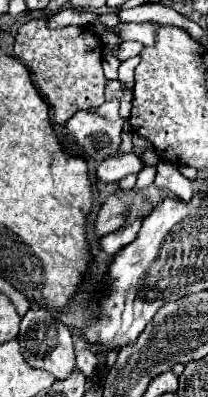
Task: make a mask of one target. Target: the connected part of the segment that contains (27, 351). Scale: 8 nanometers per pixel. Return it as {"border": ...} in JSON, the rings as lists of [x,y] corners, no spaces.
{"border":[[[37,308],[37,310],[29,310],[23,320],[21,320],[21,332],[19,332],[19,346],[21,346],[21,354],[23,358],[29,362],[29,366],[33,368],[41,368],[51,372],[57,380],[65,380],[71,372],[73,372],[73,336],[69,332],[69,328],[55,320],[51,316],[49,310],[45,308]]]}

